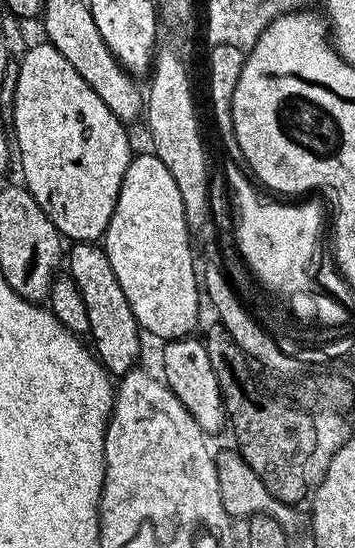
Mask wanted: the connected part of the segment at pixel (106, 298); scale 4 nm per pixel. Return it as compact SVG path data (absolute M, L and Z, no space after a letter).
M76 243L71 246L66 253L66 265L68 261L67 272L75 283L77 283L78 291L81 292L82 299L86 303L87 318L89 320L89 329L87 336L92 337L90 340L91 348L100 359L101 365L108 370L113 378L119 379L124 374L137 368L140 357L140 337L142 338L142 330L140 324L136 322L134 311L128 305L126 295L122 295L122 286L118 284L118 279L114 275L114 267L110 267L110 259L104 254L103 248L96 243Z

